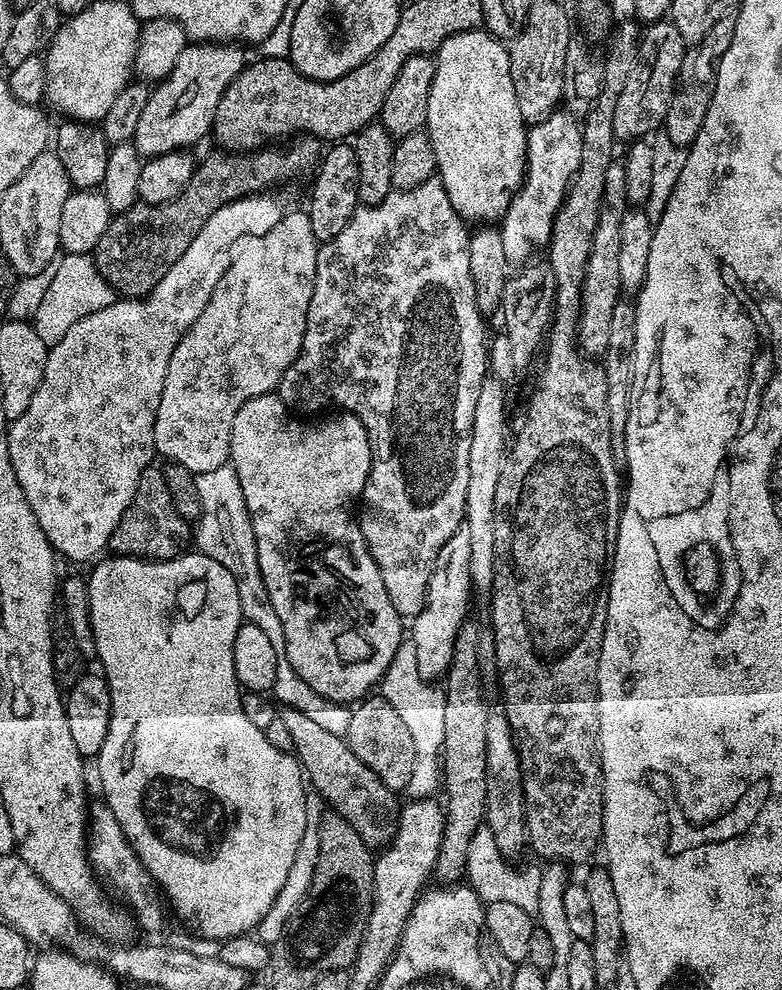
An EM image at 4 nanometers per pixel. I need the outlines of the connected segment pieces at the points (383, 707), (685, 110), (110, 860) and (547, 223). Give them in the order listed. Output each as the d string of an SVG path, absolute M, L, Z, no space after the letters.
M380 694L369 695L359 701L352 710L352 717L348 720L348 734L346 733L350 750L385 783L386 787L393 790L407 789L415 762L414 743L410 738L409 727L394 711L394 706L390 706L390 702L386 702Z
M735 15L721 18L710 29L710 34L702 38L702 42L691 45L685 51L680 77L676 79L676 92L668 107L668 117L662 125L663 135L670 138L679 148L687 149L698 138L698 130L702 130L702 122L706 122L706 110L710 110L710 98L716 85L716 71L720 65L722 54L730 50L730 38L734 38Z
M103 802L93 803L90 808L88 859L91 860L93 869L102 877L103 883L109 889L112 887L120 891L121 898L128 903L129 910L136 915L137 922L146 931L156 932L163 926L166 901L160 889L156 887L156 881L146 870L146 866L142 866L138 854L130 846L122 826L118 826L118 818L114 818L108 805Z
M557 110L542 122L528 128L528 141L526 142L526 166L524 167L524 181L520 188L513 192L512 201L502 219L498 229L502 238L503 249L509 265L520 266L529 261L535 248L543 249L552 238L554 218L562 206L564 196L568 192L568 183L574 178L578 166L582 162L582 134L584 133L581 121L569 112Z

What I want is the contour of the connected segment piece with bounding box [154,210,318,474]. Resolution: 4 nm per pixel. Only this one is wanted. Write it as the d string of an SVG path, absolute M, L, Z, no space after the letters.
M300 210L300 212L285 211L278 226L274 226L274 230L266 230L266 234L261 236L249 236L235 249L226 274L222 274L218 286L214 286L214 294L210 294L210 302L206 302L206 310L202 310L202 314L198 314L194 326L190 326L190 330L186 330L182 342L178 342L178 346L174 346L174 354L170 354L170 366L166 370L166 382L162 386L162 398L158 402L158 414L154 418L156 451L161 457L165 456L163 458L165 461L186 466L186 470L190 470L194 474L206 470L218 470L218 466L229 463L228 451L230 450L230 434L232 433L234 414L238 414L238 410L242 410L242 406L246 402L250 402L250 398L275 393L279 389L282 374L286 374L286 370L292 365L294 358L298 358L302 338L306 334L306 314L310 310L310 298L314 294L317 251L318 241L314 238L314 230L310 230L310 218L307 211L304 210Z

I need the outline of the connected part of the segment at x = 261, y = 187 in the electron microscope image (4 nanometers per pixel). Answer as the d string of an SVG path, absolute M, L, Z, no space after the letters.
M304 134L293 139L288 146L285 152L280 146L244 150L239 154L232 150L216 150L213 156L197 163L182 194L178 194L178 198L174 198L169 204L137 202L125 212L115 213L94 253L96 268L104 276L106 283L124 298L147 296L154 290L154 286L158 286L158 282L162 282L168 271L164 264L144 264L144 260L171 260L174 263L172 236L188 236L192 228L202 230L206 218L210 218L214 210L222 210L222 206L243 196L255 196L258 192L275 189L275 184L292 180L295 176L302 175L307 168L312 170L317 167L322 155L322 144L317 137Z

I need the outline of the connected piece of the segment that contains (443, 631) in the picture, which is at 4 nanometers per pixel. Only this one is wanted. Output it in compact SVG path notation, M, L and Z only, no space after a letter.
M461 526L448 539L446 546L438 550L438 558L434 558L430 582L426 586L426 602L420 613L410 620L410 642L414 646L414 654L418 657L418 670L425 680L435 681L448 671L454 654L456 635L466 622L464 614L468 610L468 598L472 598L473 594L470 578L470 534Z

